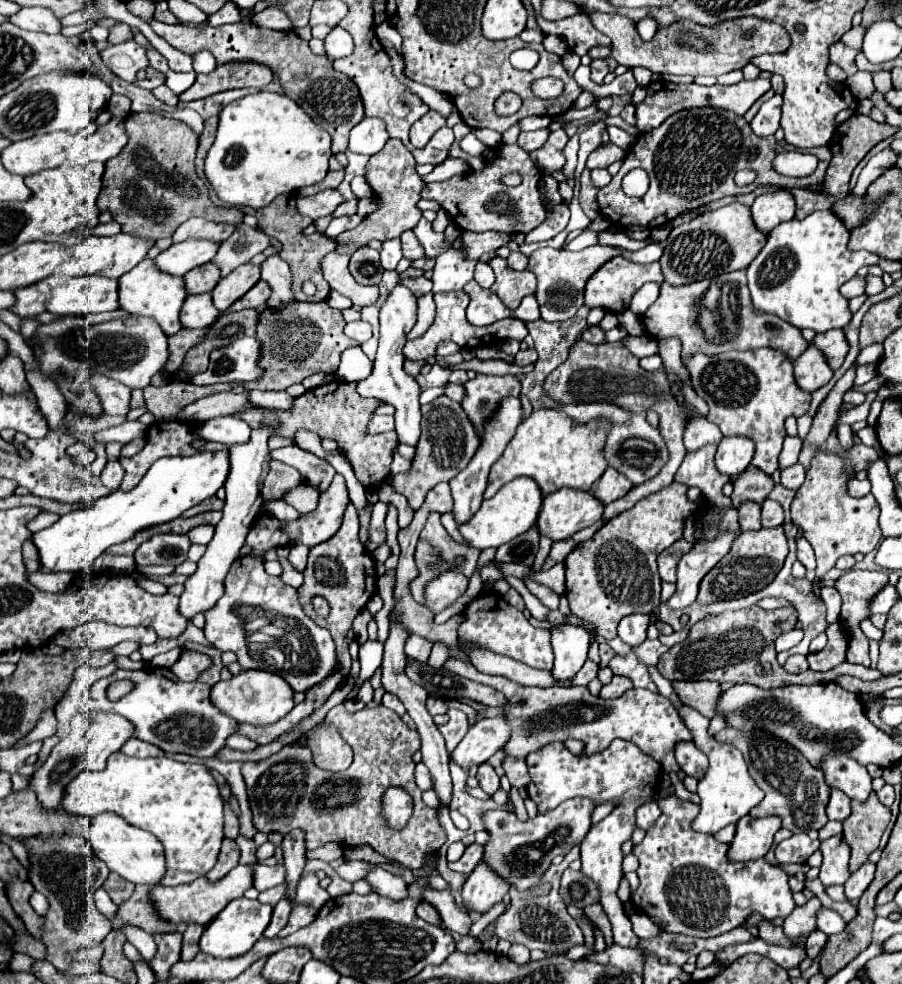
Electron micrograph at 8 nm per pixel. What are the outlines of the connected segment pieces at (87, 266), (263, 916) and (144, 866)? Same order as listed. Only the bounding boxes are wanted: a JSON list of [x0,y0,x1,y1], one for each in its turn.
[[60,232,154,278],[200,898,272,958],[85,814,166,886]]

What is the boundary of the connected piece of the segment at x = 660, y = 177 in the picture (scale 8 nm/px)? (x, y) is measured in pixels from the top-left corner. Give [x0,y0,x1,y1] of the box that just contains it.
[598,108,832,228]

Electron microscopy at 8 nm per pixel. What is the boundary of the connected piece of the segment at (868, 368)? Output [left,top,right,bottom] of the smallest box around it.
[856,364,876,386]

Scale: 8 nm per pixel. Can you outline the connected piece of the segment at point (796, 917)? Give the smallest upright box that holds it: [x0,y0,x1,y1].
[782,898,820,940]

